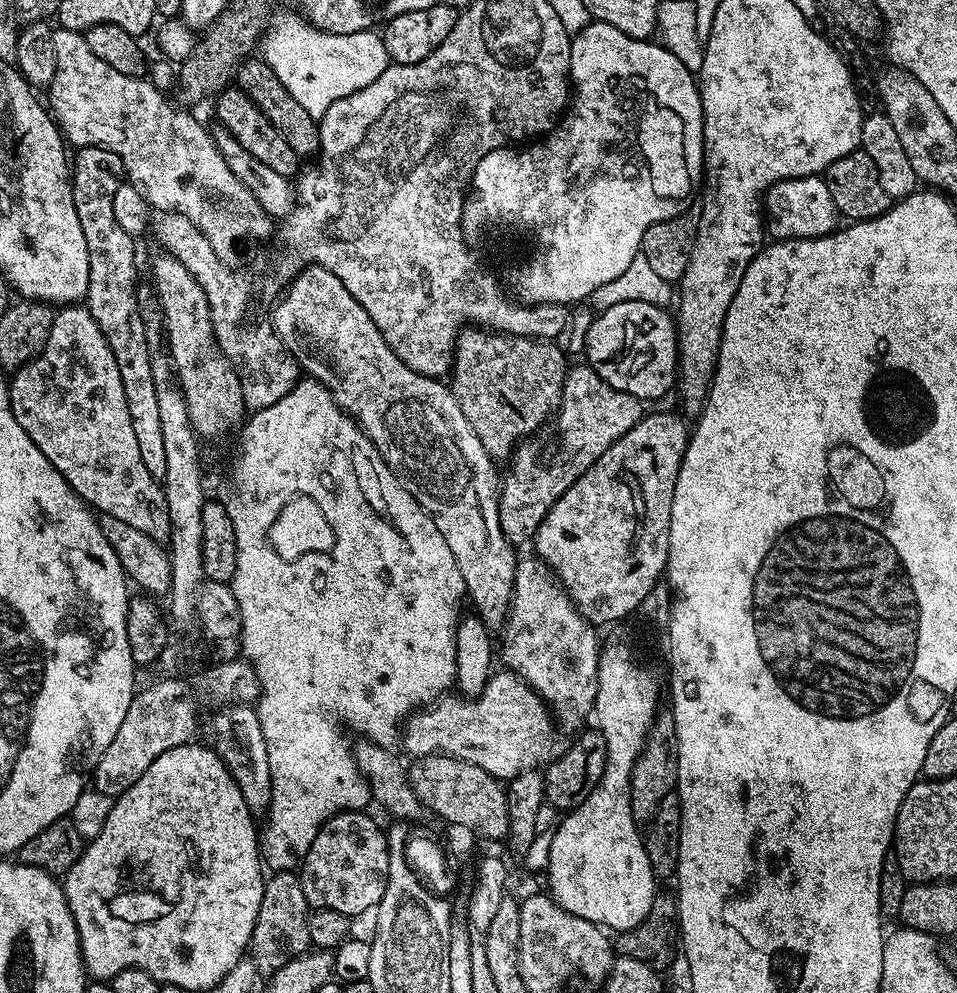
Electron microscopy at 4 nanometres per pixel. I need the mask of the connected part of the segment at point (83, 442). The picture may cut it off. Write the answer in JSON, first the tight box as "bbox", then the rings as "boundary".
{"bbox":[8,307,172,541],"boundary":[[[61,307],[53,315],[52,329],[44,347],[27,364],[16,368],[14,375],[16,377],[11,377],[8,390],[8,399],[12,402],[14,418],[22,426],[22,430],[26,430],[26,434],[30,434],[30,438],[36,443],[38,450],[42,450],[42,454],[46,454],[48,461],[64,473],[64,477],[68,479],[68,485],[76,491],[77,496],[91,505],[97,513],[103,514],[105,517],[118,518],[118,522],[126,522],[126,526],[134,526],[134,530],[142,530],[142,534],[150,534],[158,541],[167,541],[172,535],[172,519],[168,517],[168,505],[164,501],[164,489],[150,474],[150,470],[146,470],[146,462],[142,462],[142,454],[138,451],[138,438],[134,438],[134,426],[130,422],[130,406],[126,402],[126,390],[122,390],[122,374],[118,374],[118,362],[114,362],[114,354],[88,307]]]}

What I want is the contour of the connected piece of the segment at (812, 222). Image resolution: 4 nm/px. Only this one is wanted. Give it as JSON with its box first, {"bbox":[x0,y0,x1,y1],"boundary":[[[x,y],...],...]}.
{"bbox":[762,175,838,241],"boundary":[[[819,175],[799,176],[793,180],[779,180],[767,188],[762,197],[762,212],[766,217],[766,232],[772,235],[773,241],[778,240],[812,240],[816,236],[827,236],[837,227],[838,213],[834,200],[827,190],[827,182]]]}

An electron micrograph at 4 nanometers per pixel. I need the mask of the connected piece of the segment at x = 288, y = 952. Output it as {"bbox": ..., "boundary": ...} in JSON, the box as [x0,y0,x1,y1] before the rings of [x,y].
{"bbox":[250,871,310,974],"boundary":[[[278,871],[265,879],[262,906],[258,906],[258,918],[254,922],[250,943],[250,959],[261,973],[271,974],[286,966],[286,962],[295,956],[305,955],[309,951],[309,915],[310,905],[295,871]]]}

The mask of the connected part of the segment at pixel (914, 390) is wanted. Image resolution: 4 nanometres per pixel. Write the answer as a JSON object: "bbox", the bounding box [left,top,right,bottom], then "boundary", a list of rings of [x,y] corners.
{"bbox":[860,367,936,448],"boundary":[[[876,367],[872,380],[864,384],[860,412],[864,412],[868,432],[872,432],[884,448],[908,448],[908,444],[916,444],[916,440],[936,424],[936,403],[932,401],[932,392],[928,392],[928,388],[920,384],[920,376],[916,376],[916,372],[908,372],[908,368]]]}

